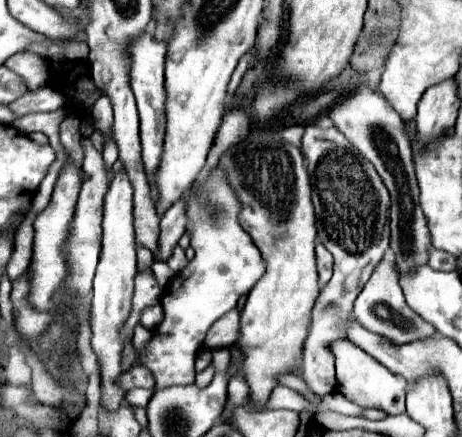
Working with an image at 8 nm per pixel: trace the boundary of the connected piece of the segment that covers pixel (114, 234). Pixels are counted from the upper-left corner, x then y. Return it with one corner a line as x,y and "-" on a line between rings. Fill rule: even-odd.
121,162
113,164
115,180
111,182
105,194
103,206
103,248
99,266
93,280
93,304
91,304
91,346
99,358
101,366
101,406
107,410
117,410
125,400
123,390
117,386
117,378
121,374
121,350
123,340
119,336
119,328
129,316
131,296
133,296
133,278
137,274
137,258
135,258
135,232
133,232
133,186
125,174

